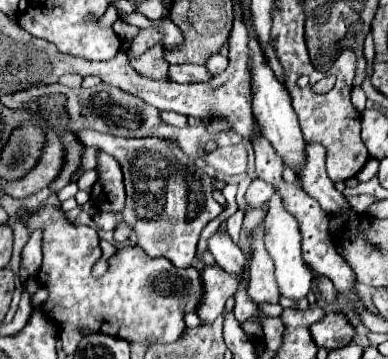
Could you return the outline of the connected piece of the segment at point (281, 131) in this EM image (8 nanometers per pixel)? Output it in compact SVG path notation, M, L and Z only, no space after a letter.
M253 32L249 36L249 50L253 56L253 114L257 116L259 124L263 126L263 134L265 138L273 144L273 148L277 150L277 154L283 158L283 162L297 172L297 164L301 164L301 150L305 146L299 122L297 122L297 114L291 106L291 96L287 92L285 86L281 86L281 82L277 82L273 78L273 72L269 70L269 66L265 66L265 58L261 58L261 46L257 46L257 38L253 38Z

